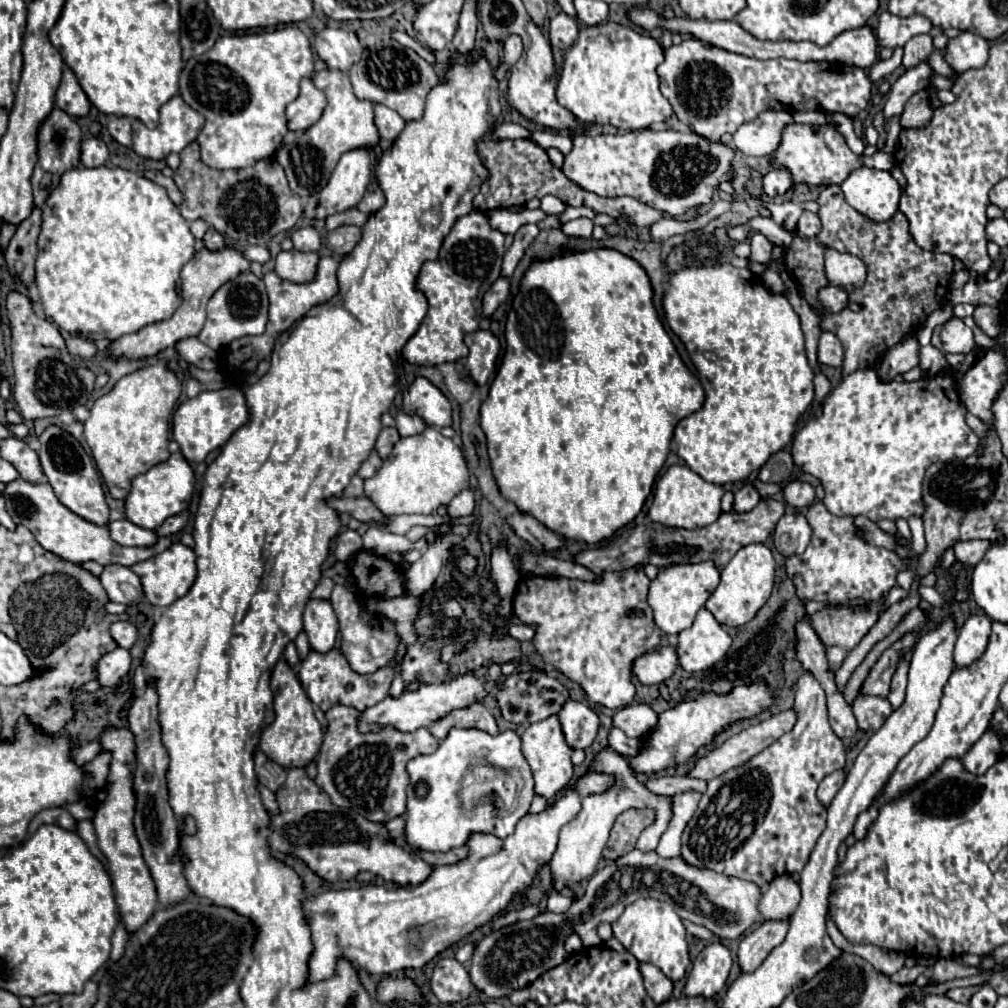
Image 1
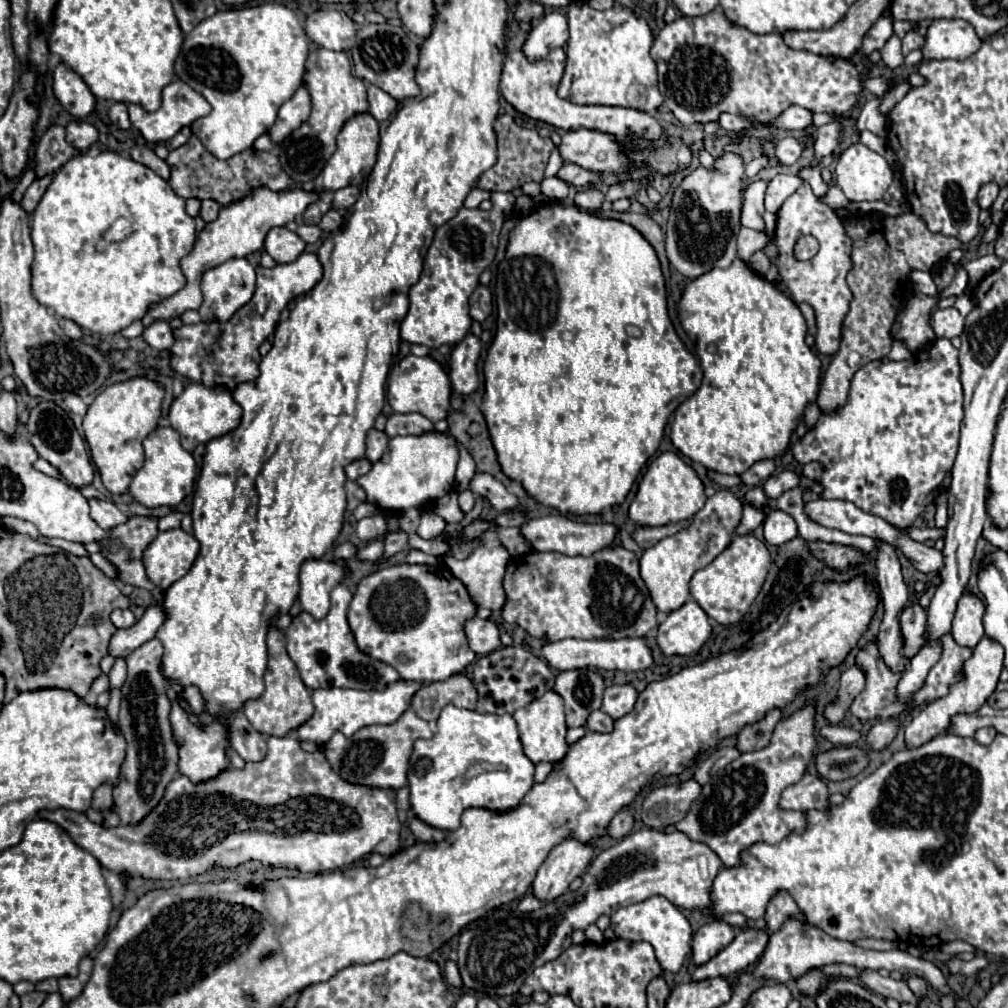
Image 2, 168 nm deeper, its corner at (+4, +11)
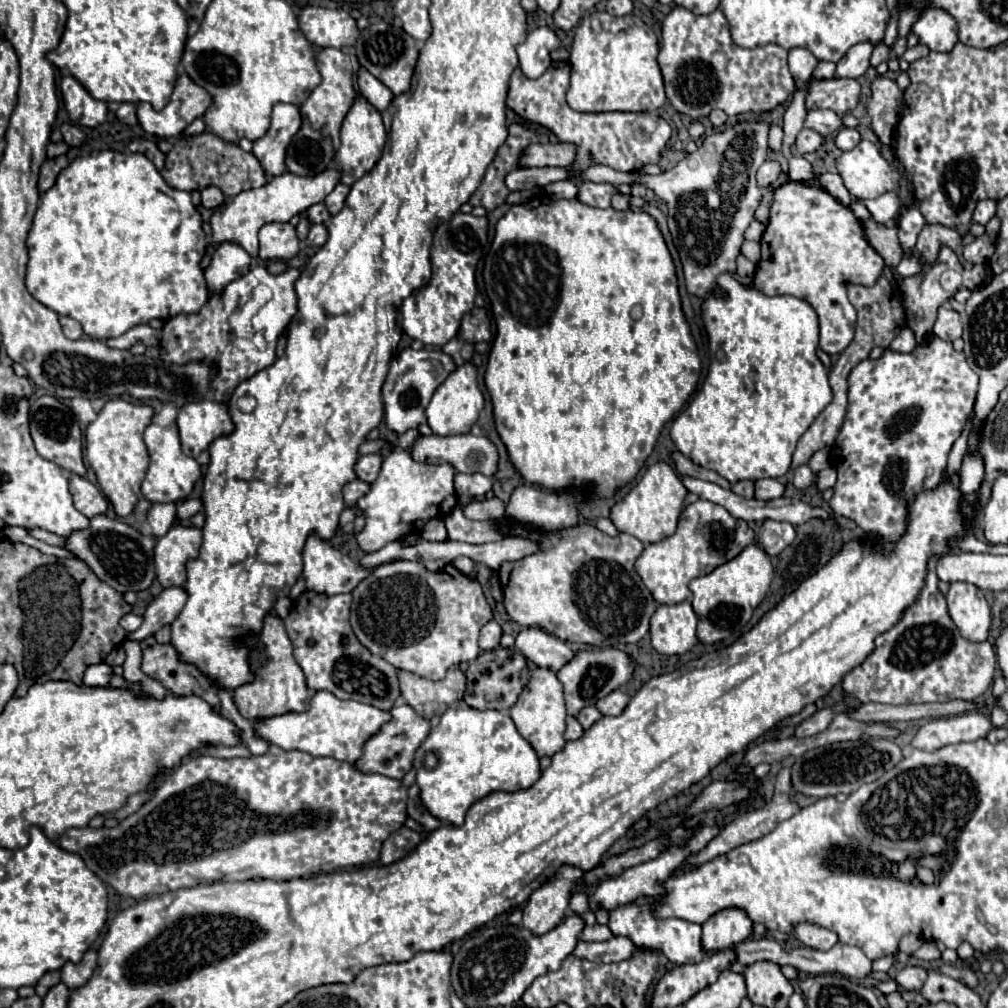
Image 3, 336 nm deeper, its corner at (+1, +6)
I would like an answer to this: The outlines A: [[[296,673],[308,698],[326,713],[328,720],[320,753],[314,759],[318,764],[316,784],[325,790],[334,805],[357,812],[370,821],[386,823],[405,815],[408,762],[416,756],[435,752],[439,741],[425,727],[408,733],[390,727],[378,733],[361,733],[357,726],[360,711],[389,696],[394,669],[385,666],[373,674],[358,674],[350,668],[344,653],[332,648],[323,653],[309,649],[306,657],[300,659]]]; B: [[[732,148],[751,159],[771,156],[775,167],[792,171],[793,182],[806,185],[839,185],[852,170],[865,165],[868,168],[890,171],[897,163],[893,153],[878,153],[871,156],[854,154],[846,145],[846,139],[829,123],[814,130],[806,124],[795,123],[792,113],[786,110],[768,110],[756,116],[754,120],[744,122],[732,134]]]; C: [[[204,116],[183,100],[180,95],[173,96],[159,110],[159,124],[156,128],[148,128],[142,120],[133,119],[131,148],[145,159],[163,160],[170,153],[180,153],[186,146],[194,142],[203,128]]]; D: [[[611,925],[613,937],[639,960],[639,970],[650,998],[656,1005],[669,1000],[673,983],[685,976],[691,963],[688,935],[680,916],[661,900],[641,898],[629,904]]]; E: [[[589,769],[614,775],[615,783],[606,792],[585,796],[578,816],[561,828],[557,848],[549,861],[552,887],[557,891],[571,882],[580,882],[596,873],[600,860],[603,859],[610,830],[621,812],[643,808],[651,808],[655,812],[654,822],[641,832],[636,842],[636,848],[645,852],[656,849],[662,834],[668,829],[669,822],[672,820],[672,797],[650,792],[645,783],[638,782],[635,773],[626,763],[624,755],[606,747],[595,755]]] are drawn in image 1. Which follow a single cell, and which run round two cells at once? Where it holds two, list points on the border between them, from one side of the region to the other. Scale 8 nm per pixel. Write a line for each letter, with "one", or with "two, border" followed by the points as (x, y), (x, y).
A: two, border (359, 711), (355, 707), (335, 703), (326, 712)
B: two, border (794, 123), (792, 122), (781, 133), (780, 145), (770, 155)
C: one
D: two, border (639, 963), (646, 961), (656, 966), (672, 983)
E: one

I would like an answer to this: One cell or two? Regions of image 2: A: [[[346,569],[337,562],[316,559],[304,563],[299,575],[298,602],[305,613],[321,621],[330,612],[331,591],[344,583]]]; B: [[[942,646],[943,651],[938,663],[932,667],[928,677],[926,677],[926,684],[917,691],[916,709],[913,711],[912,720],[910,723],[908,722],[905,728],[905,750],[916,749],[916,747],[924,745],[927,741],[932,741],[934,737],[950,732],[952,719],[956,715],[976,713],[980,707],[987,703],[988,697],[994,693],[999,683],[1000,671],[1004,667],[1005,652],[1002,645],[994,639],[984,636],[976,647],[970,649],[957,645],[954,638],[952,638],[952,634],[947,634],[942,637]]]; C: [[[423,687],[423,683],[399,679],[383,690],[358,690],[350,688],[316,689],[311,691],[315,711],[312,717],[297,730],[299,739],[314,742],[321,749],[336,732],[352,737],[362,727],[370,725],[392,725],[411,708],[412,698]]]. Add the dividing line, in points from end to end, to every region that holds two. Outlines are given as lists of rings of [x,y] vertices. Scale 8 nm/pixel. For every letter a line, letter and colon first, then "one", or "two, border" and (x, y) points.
A: one
B: two, border (973, 649), (961, 665), (959, 679), (948, 688), (947, 693), (927, 700), (916, 708)
C: one

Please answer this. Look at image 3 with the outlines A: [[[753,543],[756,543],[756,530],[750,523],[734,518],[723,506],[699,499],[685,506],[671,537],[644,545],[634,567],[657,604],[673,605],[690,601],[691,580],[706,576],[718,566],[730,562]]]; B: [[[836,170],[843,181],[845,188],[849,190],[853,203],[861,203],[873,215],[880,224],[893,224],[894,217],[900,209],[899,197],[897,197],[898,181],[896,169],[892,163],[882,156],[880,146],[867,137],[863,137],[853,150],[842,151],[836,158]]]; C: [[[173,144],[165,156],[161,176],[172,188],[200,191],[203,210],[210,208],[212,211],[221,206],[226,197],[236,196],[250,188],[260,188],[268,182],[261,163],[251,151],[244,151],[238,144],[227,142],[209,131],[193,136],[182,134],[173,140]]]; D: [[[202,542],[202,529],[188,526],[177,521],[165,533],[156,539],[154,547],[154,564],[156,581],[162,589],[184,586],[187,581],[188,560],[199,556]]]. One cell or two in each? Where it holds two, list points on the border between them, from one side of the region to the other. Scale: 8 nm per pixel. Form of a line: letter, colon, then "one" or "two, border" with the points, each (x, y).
A: one
B: two, border (895, 190), (893, 189), (873, 198), (852, 197)
C: two, border (199, 190), (211, 184), (219, 188), (226, 196)
D: one

